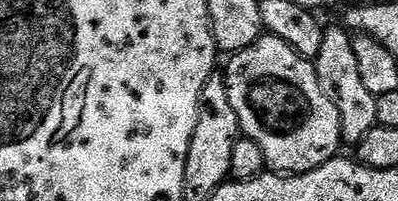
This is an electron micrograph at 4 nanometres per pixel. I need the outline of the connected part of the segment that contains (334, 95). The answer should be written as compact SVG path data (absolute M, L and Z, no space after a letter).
M327 26L324 30L324 42L320 44L320 53L313 59L313 65L318 74L324 93L340 109L340 129L342 141L346 145L357 145L364 141L364 136L378 126L376 105L378 96L364 89L364 81L360 77L360 65L356 65L355 36L345 26Z

